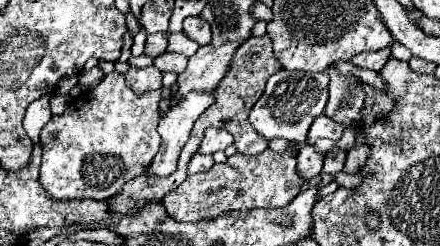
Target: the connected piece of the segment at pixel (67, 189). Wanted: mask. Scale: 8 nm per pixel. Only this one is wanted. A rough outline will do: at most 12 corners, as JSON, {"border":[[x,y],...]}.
{"border":[[118,72],[42,128],[54,198],[112,198],[160,146]]}

